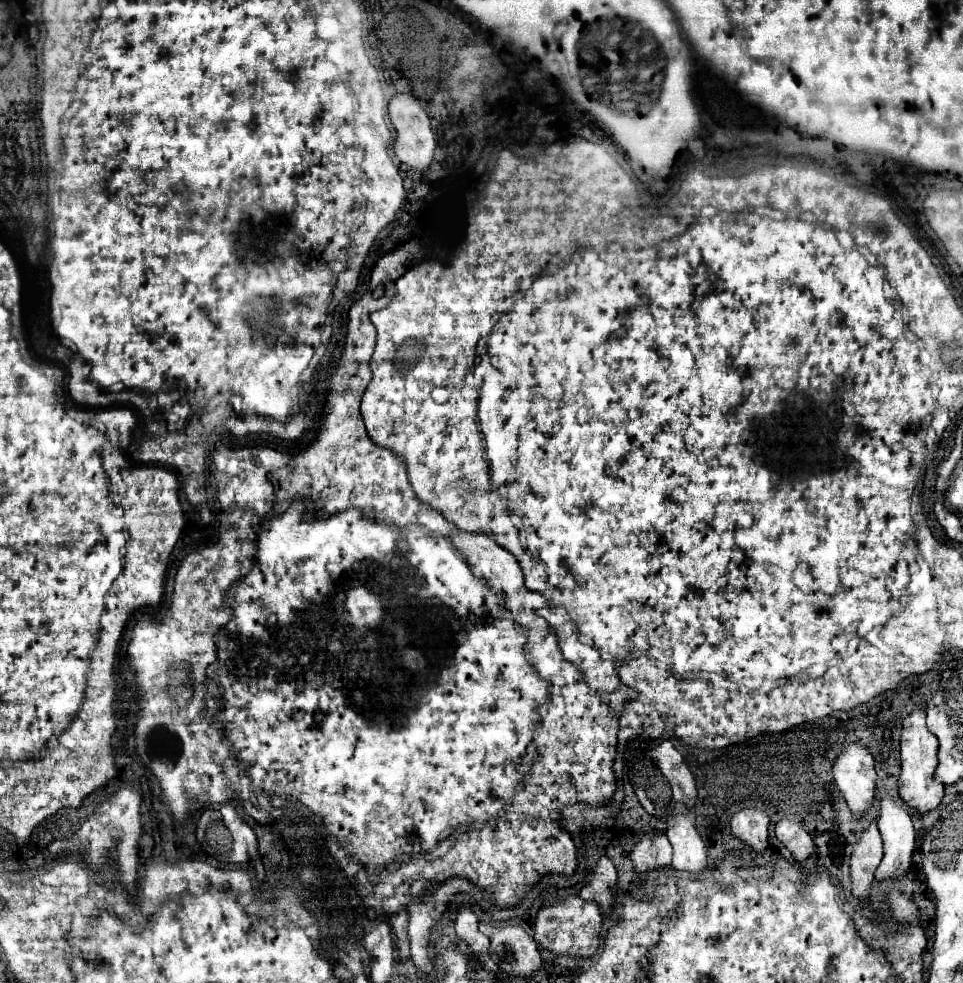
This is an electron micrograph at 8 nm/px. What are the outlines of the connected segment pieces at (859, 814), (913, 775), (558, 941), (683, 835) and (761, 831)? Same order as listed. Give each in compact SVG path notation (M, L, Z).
M860 743L848 745L834 763L834 779L854 817L862 819L874 805L876 793L874 759L868 749Z
M914 711L914 715L908 715L904 719L902 727L902 741L900 741L900 753L902 753L902 771L898 777L898 797L908 805L914 807L920 815L926 815L928 811L936 809L944 797L944 787L940 783L934 783L934 771L938 765L938 739L932 735L926 727L926 713Z
M572 895L564 901L556 901L552 905L546 905L538 913L536 923L534 923L534 931L536 931L534 939L542 949L552 951L556 955L570 955L570 957L588 959L598 951L602 921L604 921L604 917L600 915L600 911L594 903L586 903L578 895Z
M676 815L672 825L666 831L672 849L674 849L674 859L672 867L676 871L688 871L688 873L702 873L708 867L708 851L694 829L694 823L684 815Z
M746 807L738 811L730 821L732 835L756 853L764 853L768 849L768 825L768 813L756 807Z

